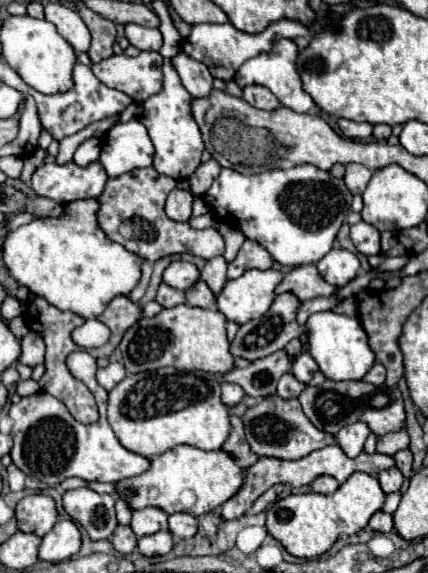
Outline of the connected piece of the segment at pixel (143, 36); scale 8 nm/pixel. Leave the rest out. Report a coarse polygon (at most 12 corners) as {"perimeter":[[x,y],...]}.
{"perimeter":[[126,25],[126,39],[140,51],[158,51],[158,29]]}

